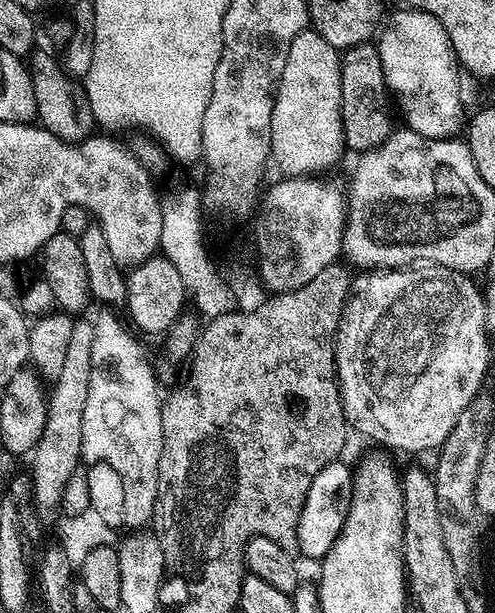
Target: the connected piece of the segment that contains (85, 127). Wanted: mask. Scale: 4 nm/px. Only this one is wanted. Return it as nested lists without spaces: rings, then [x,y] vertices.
[[[34,50],[27,66],[29,80],[35,93],[36,122],[65,143],[84,143],[94,134],[95,120],[93,110],[89,108],[89,102],[78,80],[49,51]]]

